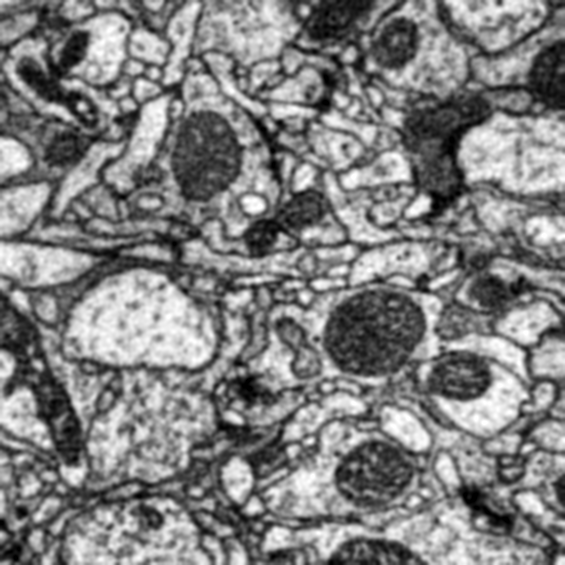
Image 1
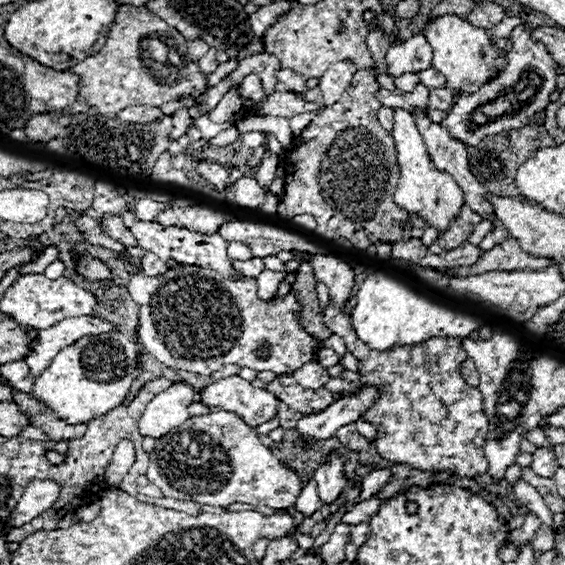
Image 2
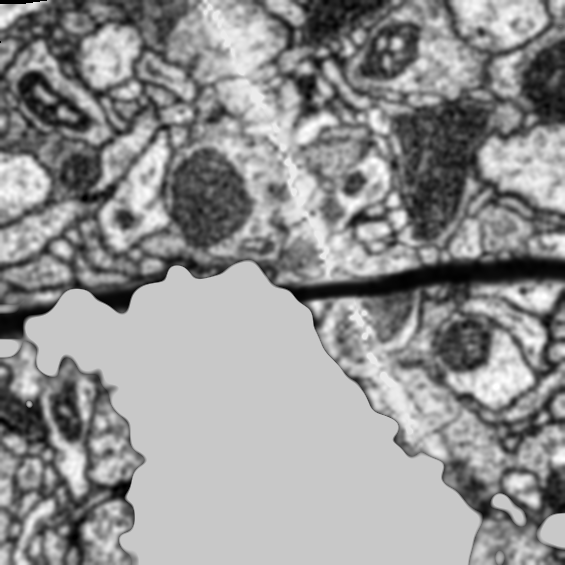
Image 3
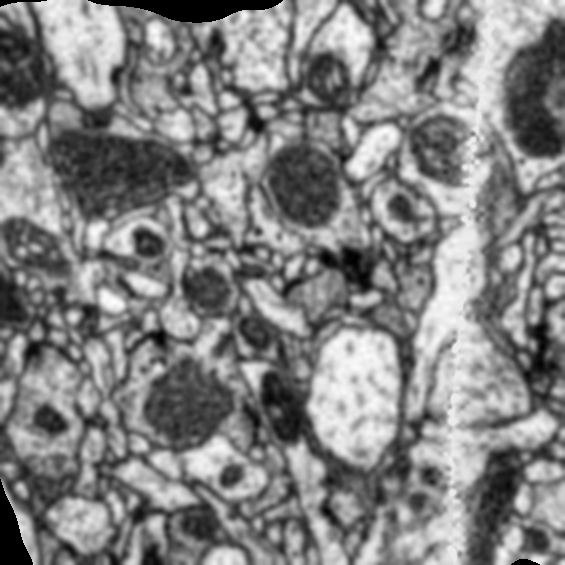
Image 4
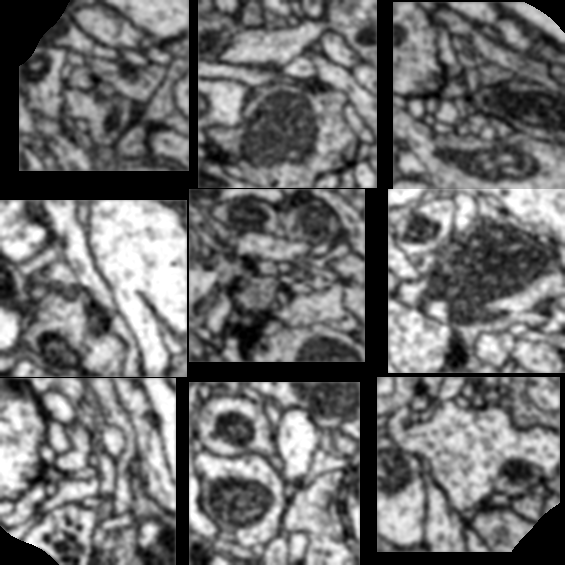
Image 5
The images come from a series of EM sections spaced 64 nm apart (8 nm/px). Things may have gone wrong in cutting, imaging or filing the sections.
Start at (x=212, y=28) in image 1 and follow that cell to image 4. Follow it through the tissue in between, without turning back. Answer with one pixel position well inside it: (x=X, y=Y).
(x=45, y=428)

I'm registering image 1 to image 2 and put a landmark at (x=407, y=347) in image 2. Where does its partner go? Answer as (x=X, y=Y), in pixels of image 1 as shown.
(x=168, y=373)

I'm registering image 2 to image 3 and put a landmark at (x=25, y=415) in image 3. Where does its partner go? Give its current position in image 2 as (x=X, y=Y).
(x=551, y=409)

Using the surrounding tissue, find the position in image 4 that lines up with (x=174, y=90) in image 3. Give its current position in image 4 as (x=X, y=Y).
(x=100, y=456)

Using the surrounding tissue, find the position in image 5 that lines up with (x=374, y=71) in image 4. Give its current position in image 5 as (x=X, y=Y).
(x=340, y=519)

